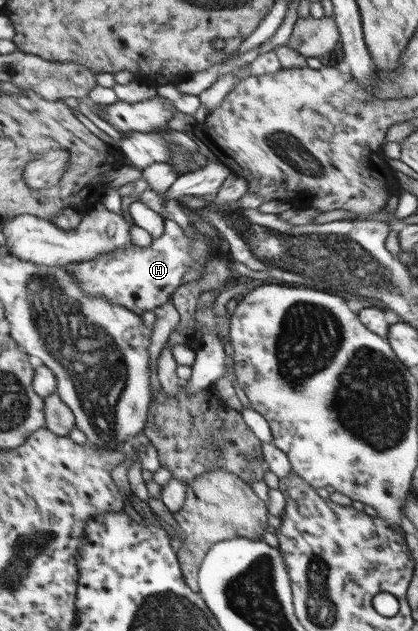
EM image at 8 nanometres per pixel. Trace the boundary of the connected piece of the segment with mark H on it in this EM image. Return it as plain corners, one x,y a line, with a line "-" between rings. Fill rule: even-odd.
164,219
163,234
152,239
150,245
127,245
127,248
101,254
97,260
67,264
67,269
88,296
100,296
111,304
142,315
171,301
191,267
191,252
192,240
185,235
183,228
173,220

